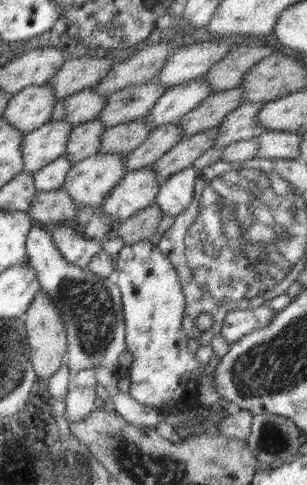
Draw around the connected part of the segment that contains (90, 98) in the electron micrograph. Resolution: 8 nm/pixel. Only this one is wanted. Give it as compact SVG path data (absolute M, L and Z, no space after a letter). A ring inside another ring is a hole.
M86 88L71 96L57 100L52 112L52 121L71 123L73 127L99 117L99 113L106 105L107 96Z

